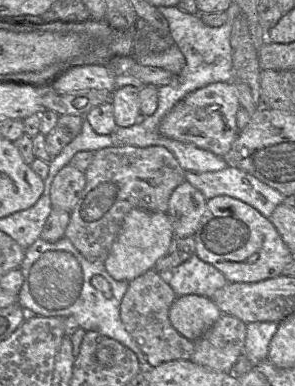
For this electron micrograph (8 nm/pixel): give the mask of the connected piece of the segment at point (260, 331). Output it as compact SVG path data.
M253 322L247 324L243 355L253 367L268 360L271 339L278 329L276 322Z

